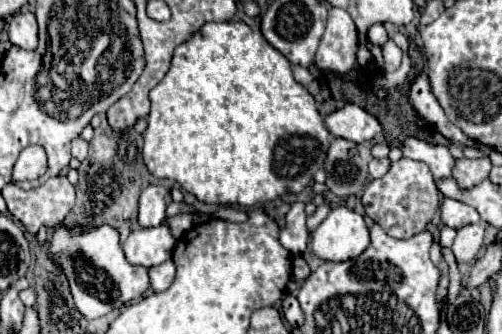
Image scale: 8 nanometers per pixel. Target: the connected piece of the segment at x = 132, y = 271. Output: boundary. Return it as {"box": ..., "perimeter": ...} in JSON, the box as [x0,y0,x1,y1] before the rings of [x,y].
{"box":[48,224,150,318],"perimeter":[[[64,224],[54,226],[48,240],[48,258],[68,278],[74,306],[84,318],[100,318],[114,308],[122,308],[150,288],[148,270],[126,260],[120,246],[120,234],[110,224],[72,228],[66,228]]]}

